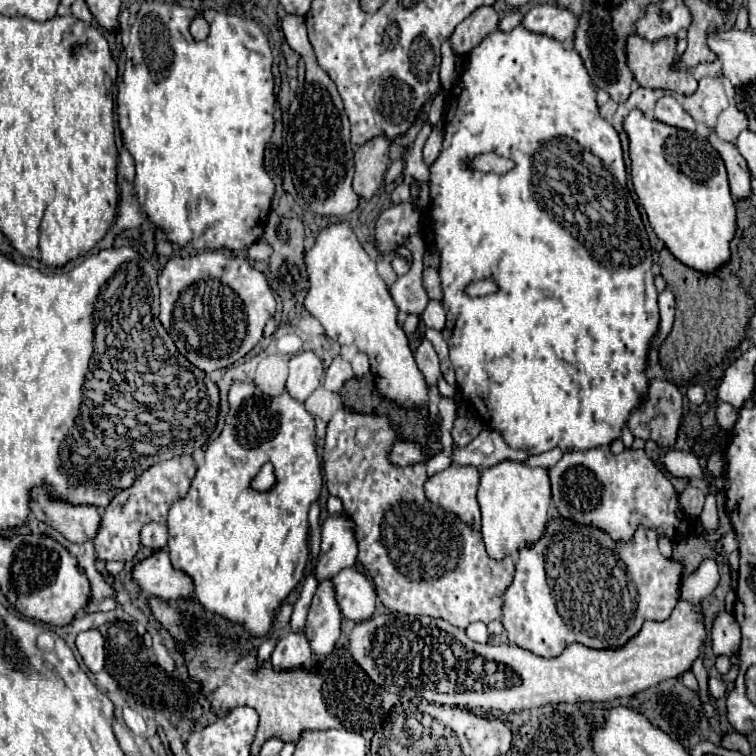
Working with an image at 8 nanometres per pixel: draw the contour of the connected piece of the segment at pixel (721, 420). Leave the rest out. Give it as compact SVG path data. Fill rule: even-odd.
M718 402L718 424L724 428L724 430L732 430L734 424L738 420L738 412L736 408L732 408L730 404L726 402Z

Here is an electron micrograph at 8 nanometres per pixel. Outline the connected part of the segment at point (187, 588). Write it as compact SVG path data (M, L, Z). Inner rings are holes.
M156 550L134 564L132 580L144 594L160 600L192 600L192 580L184 572L172 568L166 550Z

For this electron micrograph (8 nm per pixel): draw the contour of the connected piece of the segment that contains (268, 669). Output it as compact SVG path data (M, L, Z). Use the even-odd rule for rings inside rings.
M206 632L198 636L198 646L186 648L186 664L190 676L202 682L202 690L210 698L214 714L222 716L236 706L252 706L260 714L260 724L254 738L256 754L272 736L284 742L296 742L306 730L344 728L358 732L364 738L372 738L380 728L380 722L384 722L388 716L390 708L400 702L400 696L376 686L354 662L350 652L340 646L336 646L330 658L326 658L322 664L314 664L310 670L274 672L272 664L266 662L256 674L254 652L250 652L248 660L236 650L236 646L224 646L214 634Z

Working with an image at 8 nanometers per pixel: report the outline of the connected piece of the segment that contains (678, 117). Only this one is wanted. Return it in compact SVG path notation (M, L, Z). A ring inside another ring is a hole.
M662 96L656 102L654 118L668 124L668 126L674 126L674 128L692 130L692 132L696 130L696 122L692 120L692 116L688 116L688 112L672 96Z

